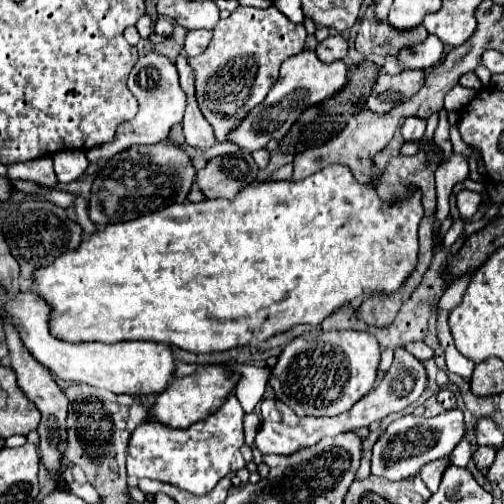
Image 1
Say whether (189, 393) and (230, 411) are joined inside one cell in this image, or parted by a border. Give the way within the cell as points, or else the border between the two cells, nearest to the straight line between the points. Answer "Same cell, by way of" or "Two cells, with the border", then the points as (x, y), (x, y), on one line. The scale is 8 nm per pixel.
Two cells, with the border (167, 426), (172, 429), (187, 429), (191, 424), (197, 423), (199, 420), (205, 419), (213, 412), (216, 412), (226, 400), (226, 397), (233, 392)

